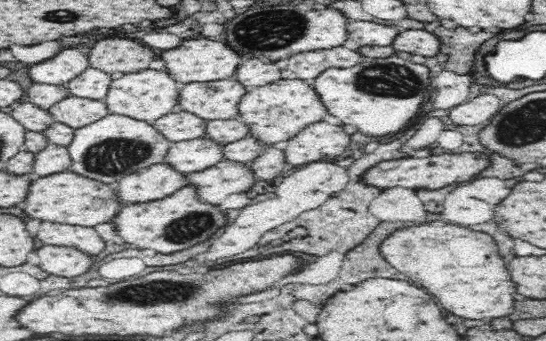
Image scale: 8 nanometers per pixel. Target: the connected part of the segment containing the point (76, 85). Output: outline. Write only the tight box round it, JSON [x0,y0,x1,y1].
[67,67,122,99]

